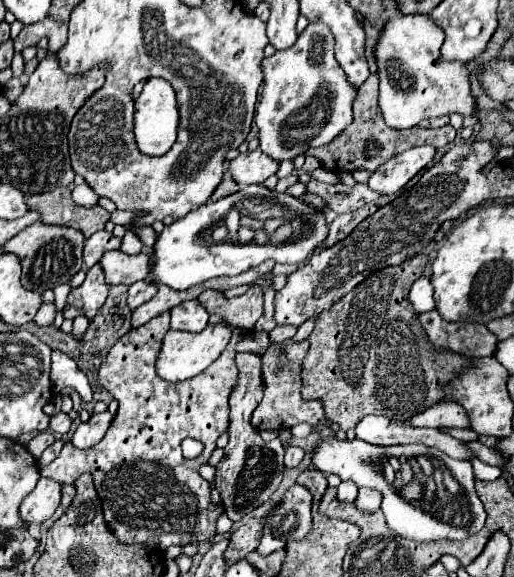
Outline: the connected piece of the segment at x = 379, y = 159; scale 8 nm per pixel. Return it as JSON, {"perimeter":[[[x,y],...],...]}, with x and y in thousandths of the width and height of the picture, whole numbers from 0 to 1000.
{"perimeter":[[[720,128],[716,139],[696,153],[696,166],[687,177],[685,215],[661,236],[654,236],[654,243],[646,243],[634,253],[599,260],[595,270],[611,270],[630,288],[630,295],[642,295],[654,302],[658,298],[689,298],[700,291],[728,298],[751,277],[759,277],[763,270],[770,270],[802,253],[833,250],[844,256],[864,256],[864,253],[879,250],[883,236],[887,236],[887,225],[875,215],[868,215],[860,222],[840,222],[840,225],[817,222],[817,218],[805,218],[794,225],[770,225],[770,222],[751,218],[743,194],[735,187],[735,128]]]}

